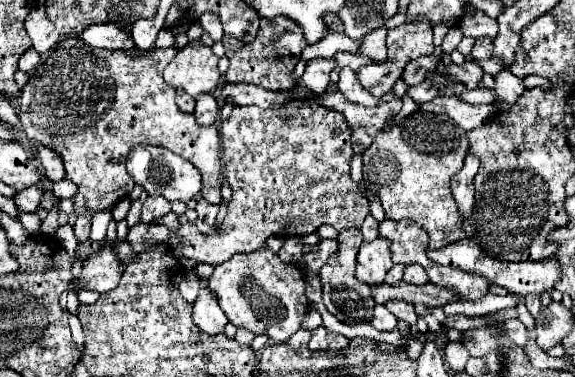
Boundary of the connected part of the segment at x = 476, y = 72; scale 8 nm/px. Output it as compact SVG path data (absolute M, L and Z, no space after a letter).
M468 59L464 61L462 65L448 65L446 67L446 73L450 77L450 81L460 81L464 83L468 89L476 89L478 83L482 81L482 75L484 75L484 69L480 65L480 61L476 59Z

